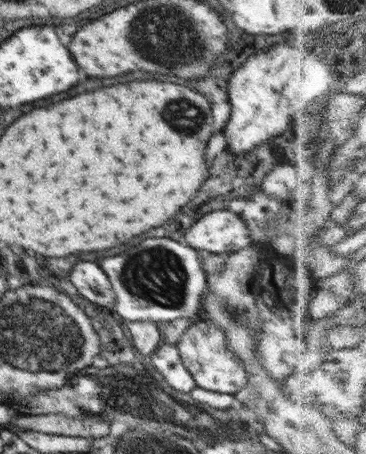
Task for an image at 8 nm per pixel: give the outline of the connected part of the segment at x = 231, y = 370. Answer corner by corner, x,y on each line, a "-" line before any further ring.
201,317
195,319
195,323
182,333
180,341
175,346
179,350
183,366
193,377
196,387
235,395
247,385
249,375
243,367
243,360
230,348
228,337
217,324

